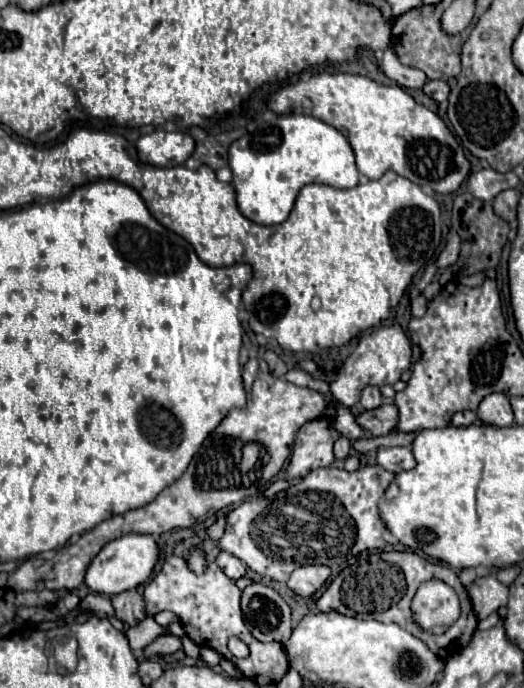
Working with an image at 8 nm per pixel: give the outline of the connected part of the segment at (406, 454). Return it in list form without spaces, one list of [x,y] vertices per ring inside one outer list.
[[[384,447],[376,455],[376,463],[386,471],[406,471],[414,467],[414,457],[410,447]]]

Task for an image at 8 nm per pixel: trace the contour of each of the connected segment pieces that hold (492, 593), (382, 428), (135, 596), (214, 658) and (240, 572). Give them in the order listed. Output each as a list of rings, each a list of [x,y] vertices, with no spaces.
[[[484,575],[474,579],[466,587],[466,591],[480,621],[486,619],[490,613],[494,613],[498,607],[506,605],[508,601],[508,587],[502,585],[494,575]]]
[[[384,403],[356,417],[356,423],[372,435],[388,435],[390,427],[394,427],[396,421],[398,421],[398,409],[392,403]]]
[[[136,589],[114,595],[112,605],[114,605],[114,617],[130,627],[134,627],[134,623],[140,623],[146,617],[144,599]]]
[[[204,646],[201,647],[199,659],[208,665],[215,666],[220,664],[222,656],[217,651],[214,651],[214,649]]]
[[[220,551],[220,555],[216,557],[216,563],[234,581],[240,579],[240,577],[244,577],[244,573],[246,573],[246,565],[238,557],[234,557],[234,555],[226,553],[226,551]]]

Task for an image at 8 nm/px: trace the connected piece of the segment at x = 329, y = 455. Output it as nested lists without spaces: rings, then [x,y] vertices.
[[[324,417],[304,423],[296,435],[290,463],[286,467],[286,479],[308,475],[312,469],[328,467],[334,463],[332,445],[340,435],[332,423]]]

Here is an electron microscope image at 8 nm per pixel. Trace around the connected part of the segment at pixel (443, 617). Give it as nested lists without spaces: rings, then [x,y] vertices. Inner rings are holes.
[[[440,579],[422,583],[412,599],[412,615],[422,631],[444,633],[460,615],[456,591]]]

